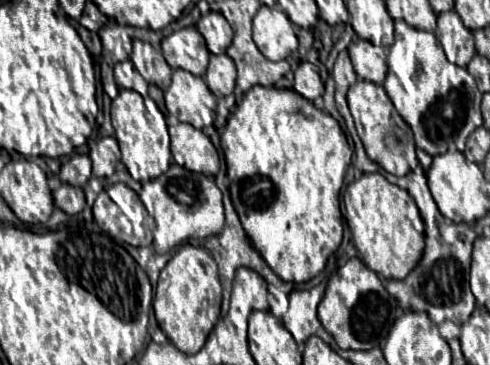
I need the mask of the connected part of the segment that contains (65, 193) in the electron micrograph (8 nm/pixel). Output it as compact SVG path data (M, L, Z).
M61 184L53 190L55 206L61 208L65 214L79 214L85 208L85 194L81 188L75 188L71 184Z

